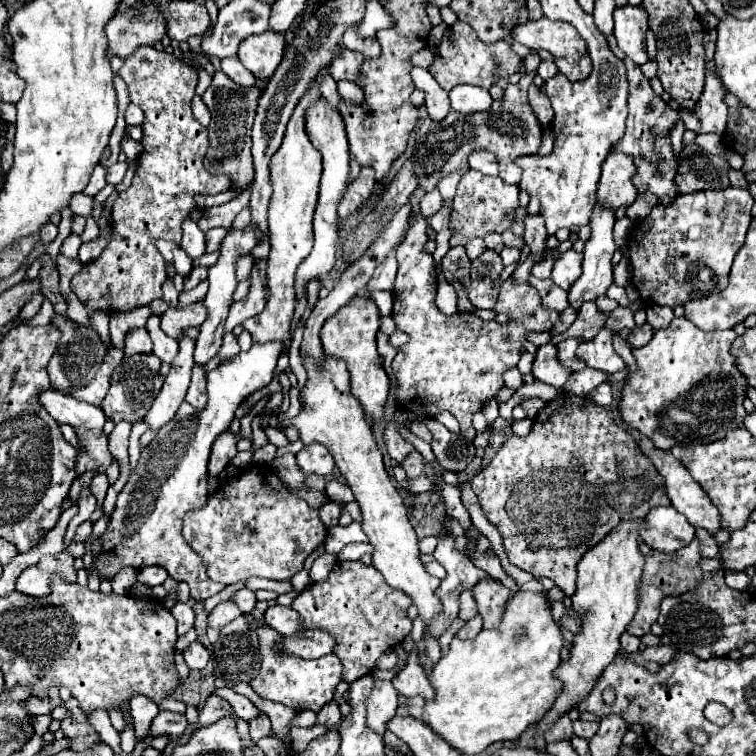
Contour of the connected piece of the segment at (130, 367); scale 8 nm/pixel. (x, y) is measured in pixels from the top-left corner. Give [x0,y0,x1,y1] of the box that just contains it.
[101,353,163,423]

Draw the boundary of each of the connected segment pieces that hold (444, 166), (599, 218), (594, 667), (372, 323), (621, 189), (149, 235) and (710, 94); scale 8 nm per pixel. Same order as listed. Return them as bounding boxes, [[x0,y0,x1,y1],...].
[[409,73,541,193],[569,205,617,309],[535,519,645,751],[321,297,389,421],[597,153,637,209],[71,47,231,311],[695,73,727,133]]

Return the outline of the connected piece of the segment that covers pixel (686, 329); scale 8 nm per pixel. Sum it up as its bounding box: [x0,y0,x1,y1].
[621,317,747,449]

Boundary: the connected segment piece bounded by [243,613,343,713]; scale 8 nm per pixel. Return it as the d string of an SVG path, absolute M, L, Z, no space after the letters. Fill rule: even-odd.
M245 613L243 617L247 619L249 627L253 631L257 631L257 635L259 635L259 649L261 649L261 657L263 657L261 671L251 681L253 691L257 695L265 697L265 699L271 699L275 703L283 703L283 705L287 705L287 707L291 707L295 711L311 709L311 711L319 713L321 707L331 701L331 695L335 693L335 687L341 681L343 665L341 665L339 657L335 653L331 653L331 655L307 661L307 659L295 657L291 653L283 653L283 651L277 649L277 645L281 641L281 635L275 629L271 629L265 623L265 619L255 619L251 613Z

